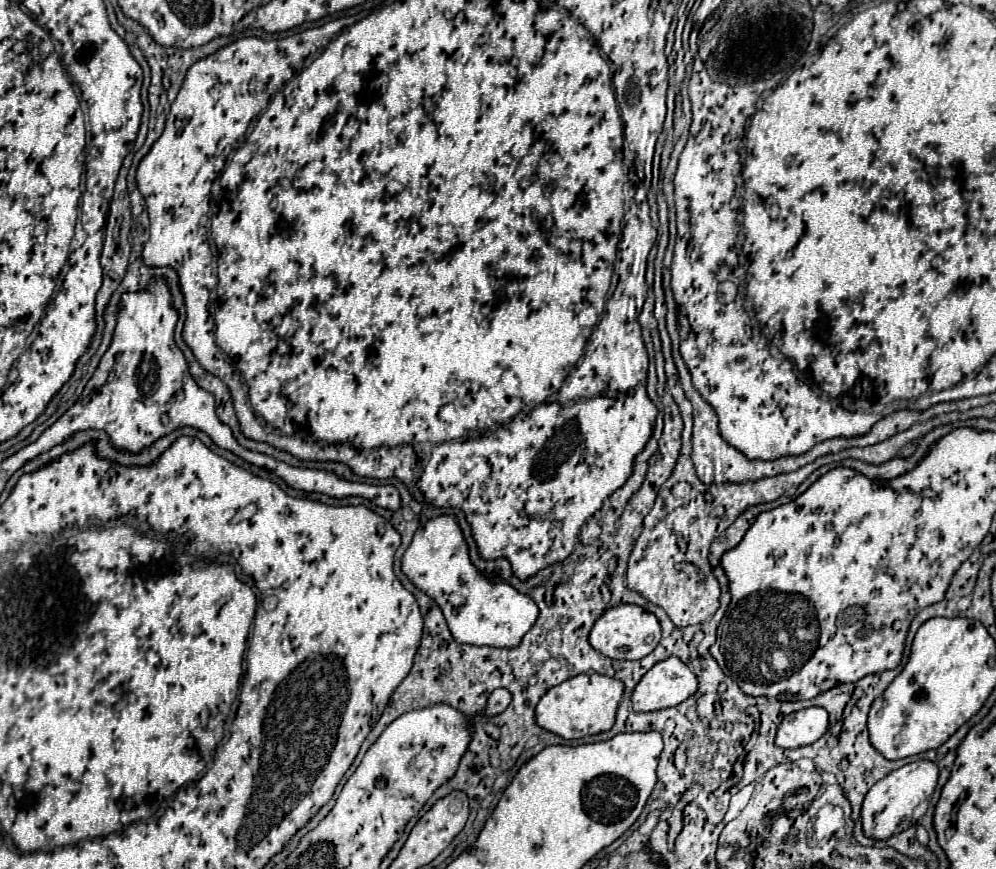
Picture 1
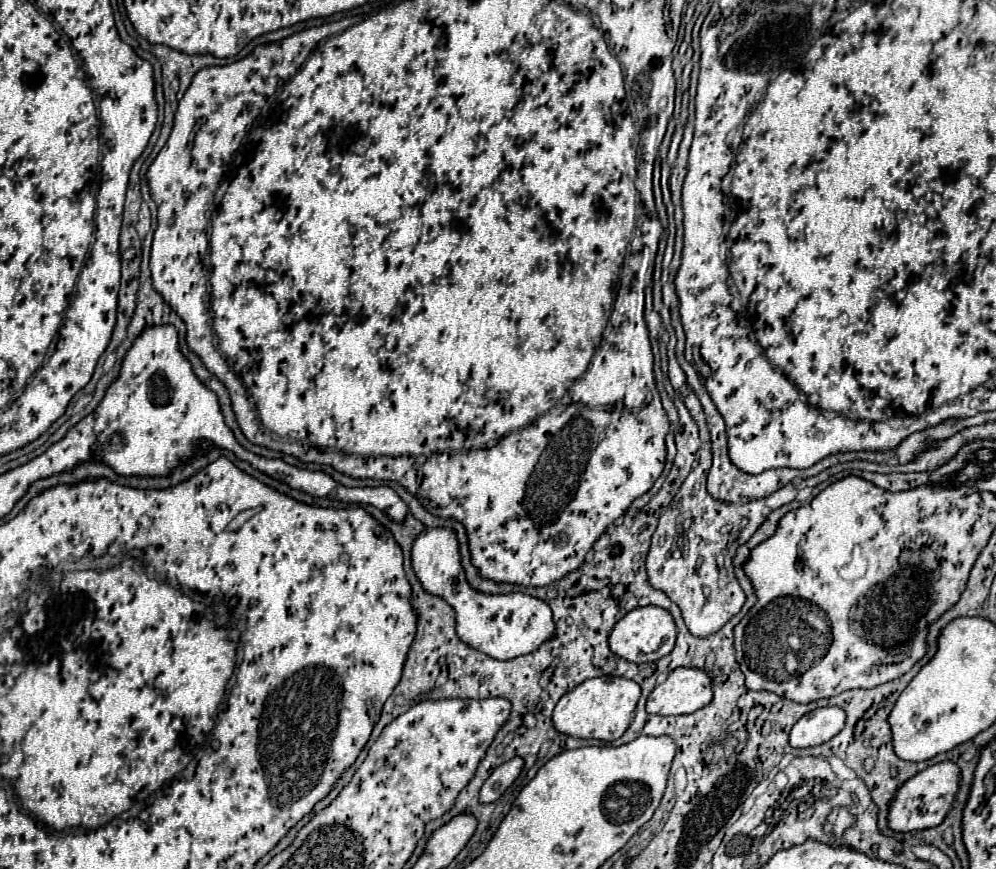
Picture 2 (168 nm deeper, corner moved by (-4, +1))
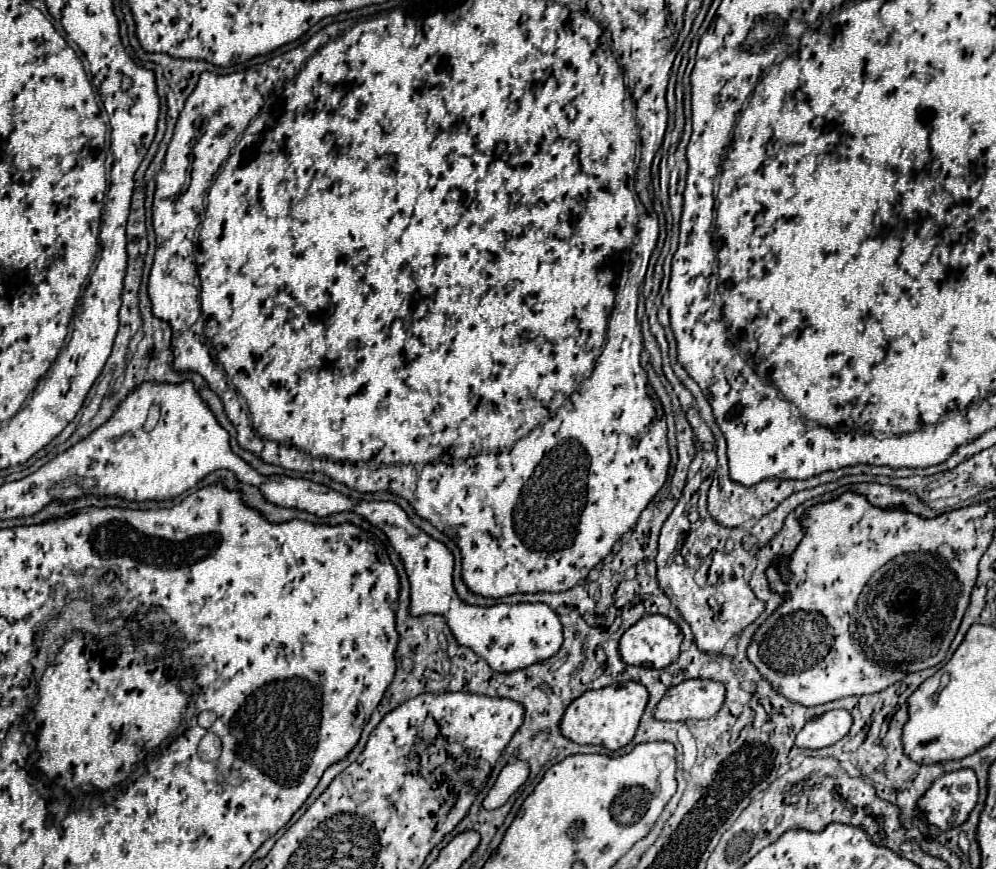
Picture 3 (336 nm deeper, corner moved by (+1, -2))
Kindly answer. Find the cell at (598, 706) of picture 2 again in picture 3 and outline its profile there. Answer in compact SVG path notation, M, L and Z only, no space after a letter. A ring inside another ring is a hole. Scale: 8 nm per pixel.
M628 682L626 686L620 684L590 690L568 706L560 728L562 734L576 744L596 744L608 750L620 750L632 742L646 704L648 704L648 690L638 682Z

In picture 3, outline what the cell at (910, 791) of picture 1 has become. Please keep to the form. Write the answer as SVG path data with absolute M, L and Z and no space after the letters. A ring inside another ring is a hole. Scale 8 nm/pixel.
M956 770L944 774L918 802L926 822L940 830L950 830L964 824L976 804L978 778L974 770Z

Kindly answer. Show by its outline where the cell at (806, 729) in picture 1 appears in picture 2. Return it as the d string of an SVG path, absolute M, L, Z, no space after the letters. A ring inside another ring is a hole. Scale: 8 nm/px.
M841 707L815 709L795 723L789 733L791 747L813 747L835 737L845 725L845 711Z

